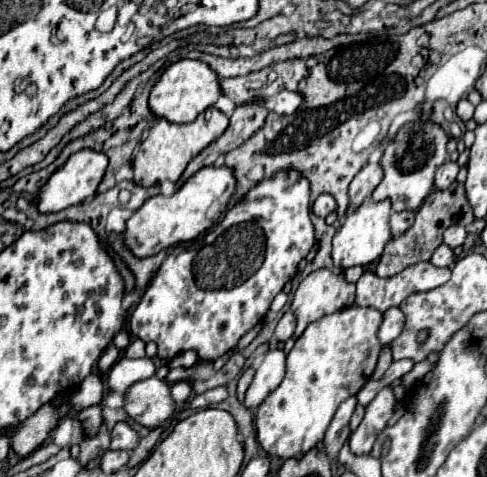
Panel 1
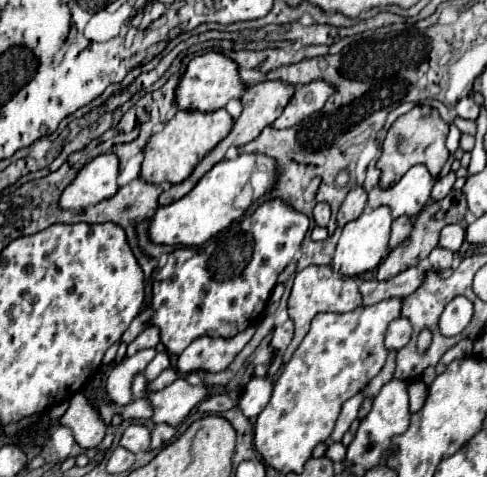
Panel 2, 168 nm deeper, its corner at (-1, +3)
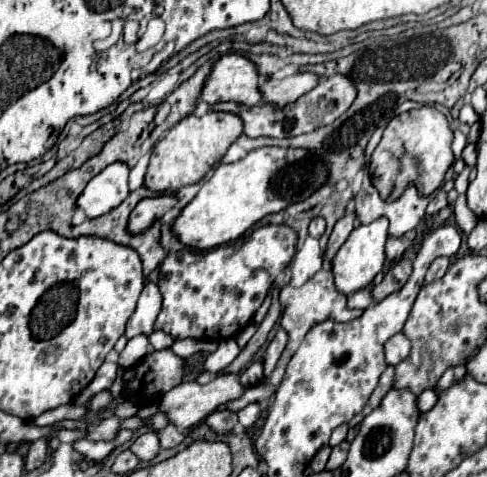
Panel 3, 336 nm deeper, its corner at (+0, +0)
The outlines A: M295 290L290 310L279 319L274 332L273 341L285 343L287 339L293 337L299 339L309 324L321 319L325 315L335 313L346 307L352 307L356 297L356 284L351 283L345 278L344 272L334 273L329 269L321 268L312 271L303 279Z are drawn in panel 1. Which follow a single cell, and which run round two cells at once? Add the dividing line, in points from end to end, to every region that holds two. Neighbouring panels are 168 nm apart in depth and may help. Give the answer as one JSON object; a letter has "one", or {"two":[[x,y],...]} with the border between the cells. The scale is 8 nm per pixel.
{"A":{"two":[[290,310],[295,317],[295,328],[292,336]]}}

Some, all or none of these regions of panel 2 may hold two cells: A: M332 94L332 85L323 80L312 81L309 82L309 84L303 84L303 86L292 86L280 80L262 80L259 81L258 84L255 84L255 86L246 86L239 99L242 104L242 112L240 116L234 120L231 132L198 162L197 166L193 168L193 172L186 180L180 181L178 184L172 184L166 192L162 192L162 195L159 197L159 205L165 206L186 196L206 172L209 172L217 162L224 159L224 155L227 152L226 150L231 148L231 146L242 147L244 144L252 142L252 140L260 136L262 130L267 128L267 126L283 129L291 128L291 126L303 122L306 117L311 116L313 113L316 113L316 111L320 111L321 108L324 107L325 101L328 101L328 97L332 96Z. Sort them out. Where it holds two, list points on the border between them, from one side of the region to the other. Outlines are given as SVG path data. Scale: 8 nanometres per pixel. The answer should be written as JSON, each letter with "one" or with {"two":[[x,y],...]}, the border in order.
{"A":{"two":[[294,86],[289,99],[271,125]]}}

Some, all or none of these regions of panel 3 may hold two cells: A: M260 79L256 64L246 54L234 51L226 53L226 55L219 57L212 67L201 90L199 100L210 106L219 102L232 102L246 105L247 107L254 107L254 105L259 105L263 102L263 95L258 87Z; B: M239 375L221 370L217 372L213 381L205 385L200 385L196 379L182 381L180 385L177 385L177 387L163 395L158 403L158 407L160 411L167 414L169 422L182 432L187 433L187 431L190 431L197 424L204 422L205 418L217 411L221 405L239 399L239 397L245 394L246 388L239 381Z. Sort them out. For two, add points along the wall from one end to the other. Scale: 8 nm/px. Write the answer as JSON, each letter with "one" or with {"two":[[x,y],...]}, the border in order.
{"A":"one","B":"one"}

